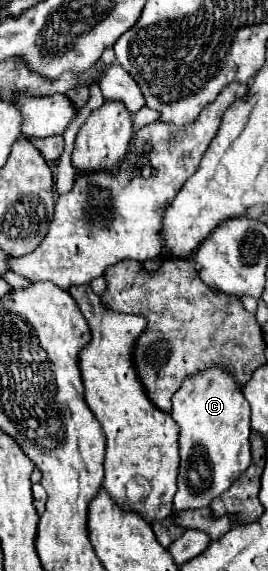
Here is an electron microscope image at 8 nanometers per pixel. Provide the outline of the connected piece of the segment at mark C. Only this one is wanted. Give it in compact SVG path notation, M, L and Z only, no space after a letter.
M207 368L185 380L183 388L173 396L173 420L179 426L179 490L173 498L177 512L209 508L211 500L227 492L233 482L251 464L249 444L249 402L241 396L241 388L223 368Z

